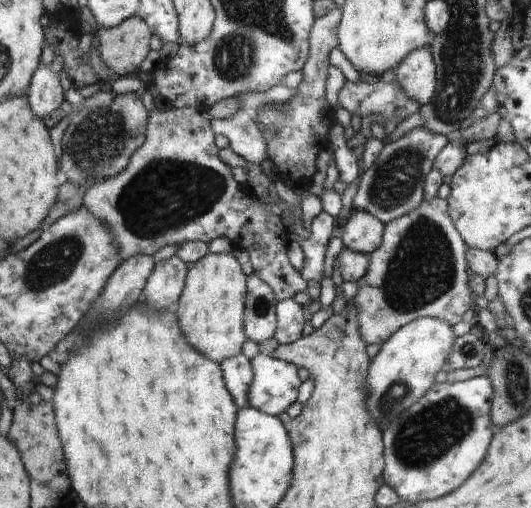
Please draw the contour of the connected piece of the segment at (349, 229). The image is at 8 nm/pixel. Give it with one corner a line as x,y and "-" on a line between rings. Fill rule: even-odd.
354,209
337,233
349,250
370,255
383,242
384,224
371,214

